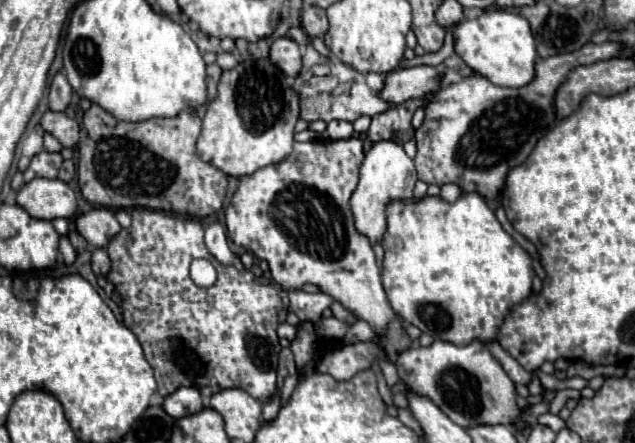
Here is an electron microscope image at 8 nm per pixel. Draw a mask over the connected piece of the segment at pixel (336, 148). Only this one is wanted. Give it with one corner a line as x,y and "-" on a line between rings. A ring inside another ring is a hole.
352,137
348,141
308,141
294,143
294,151
278,165
258,169
254,175
242,177
240,185
226,209
228,235
234,245
252,251
258,259
266,259
274,283
282,289
300,289
304,283
314,283
320,291
330,293
346,309
352,309
358,319
370,323
380,335
396,317
380,281
380,269
374,259
372,245
354,227
354,217
348,199
358,185
358,169
362,165
362,141

